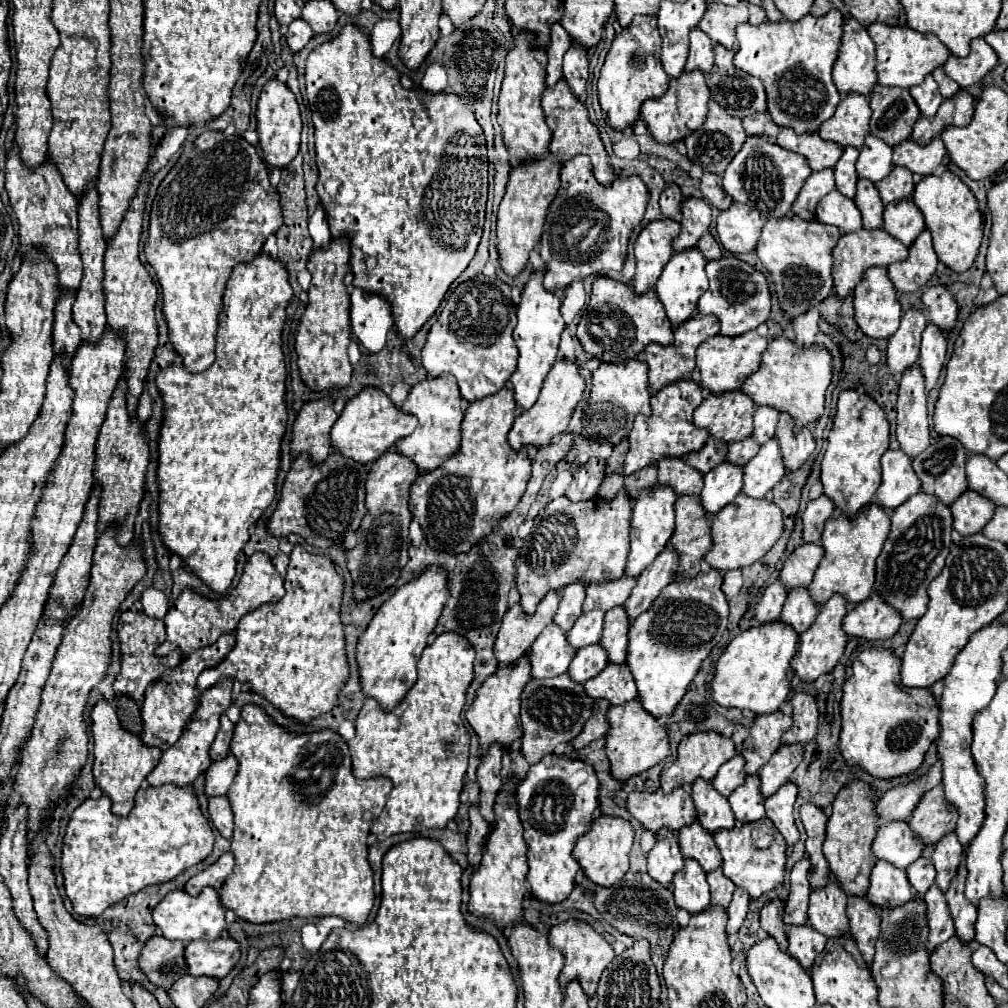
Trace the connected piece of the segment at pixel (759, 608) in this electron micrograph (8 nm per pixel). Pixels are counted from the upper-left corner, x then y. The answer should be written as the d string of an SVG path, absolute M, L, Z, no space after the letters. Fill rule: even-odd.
M778 580L772 582L772 584L764 590L762 598L758 600L758 604L756 604L756 608L754 608L754 620L756 620L758 624L768 624L768 622L778 620L786 596L788 596L786 588L782 588L782 584L778 584Z

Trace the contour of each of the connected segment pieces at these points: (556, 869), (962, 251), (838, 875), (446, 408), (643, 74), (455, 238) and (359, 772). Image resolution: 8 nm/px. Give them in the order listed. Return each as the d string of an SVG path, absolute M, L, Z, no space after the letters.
M548 754L530 766L528 776L516 790L518 812L528 844L528 884L534 898L546 904L558 904L574 888L574 876L580 870L572 856L574 844L590 830L592 814L598 808L598 780L594 768L582 760Z
M944 172L942 176L924 176L912 194L914 204L920 208L926 220L926 228L932 234L934 250L938 260L954 272L966 272L982 244L982 212L978 208L978 200L970 192L970 188L952 172Z
M854 780L846 788L842 788L832 804L832 816L826 824L826 840L822 846L824 858L828 860L830 872L834 874L838 886L846 896L866 896L868 878L874 866L874 860L870 856L870 842L874 840L878 832L878 822L874 816L874 796L876 792L860 782Z
M442 376L438 380L422 380L412 386L404 406L404 414L412 414L418 418L418 428L398 440L394 450L406 458L410 458L418 470L434 470L446 458L450 458L460 444L460 422L462 422L462 398L458 396L458 386L454 384L452 376Z
M636 16L630 28L624 28L614 38L612 48L598 76L600 108L606 114L606 122L614 130L630 132L634 122L638 120L640 106L644 104L644 100L660 98L666 92L670 80L666 80L666 72L662 72L658 52L660 52L660 36L656 18L652 16Z
M346 24L338 38L324 42L310 52L306 60L306 98L312 112L314 124L314 144L316 144L316 164L318 164L318 184L316 192L320 204L326 212L330 234L334 240L350 240L350 270L354 274L352 284L368 294L378 294L390 302L394 324L402 338L412 338L426 320L438 310L444 300L450 284L468 268L470 260L476 254L478 242L482 238L484 226L484 206L486 206L486 188L488 188L488 158L486 158L486 140L480 124L476 122L470 106L454 94L426 94L424 90L402 90L398 72L380 58L372 56L370 40L352 24Z
M444 632L442 636L436 636L434 644L424 648L418 660L418 680L406 694L406 698L392 712L386 714L378 710L378 704L374 704L374 700L364 702L364 708L360 710L354 722L356 736L348 742L352 758L352 774L358 780L384 776L392 782L392 792L388 794L384 814L380 814L370 828L376 840L386 840L388 836L402 832L418 832L424 828L446 828L446 824L456 818L460 806L458 796L468 766L470 734L462 724L462 708L464 708L466 688L474 678L474 666L472 666L474 656L476 656L474 648L470 648L470 644L462 640L462 636Z

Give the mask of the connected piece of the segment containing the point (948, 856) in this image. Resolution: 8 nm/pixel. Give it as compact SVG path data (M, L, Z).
M950 832L950 836L944 836L932 854L932 864L936 868L936 886L946 892L950 886L950 880L956 876L956 870L960 866L962 860L962 852L964 848L958 844L958 838L954 836L954 832Z

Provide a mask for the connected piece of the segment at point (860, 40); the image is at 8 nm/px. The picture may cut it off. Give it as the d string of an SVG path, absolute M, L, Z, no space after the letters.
M854 18L844 24L844 36L840 44L840 56L834 64L834 84L840 94L870 96L876 82L876 54L874 42L866 28Z

